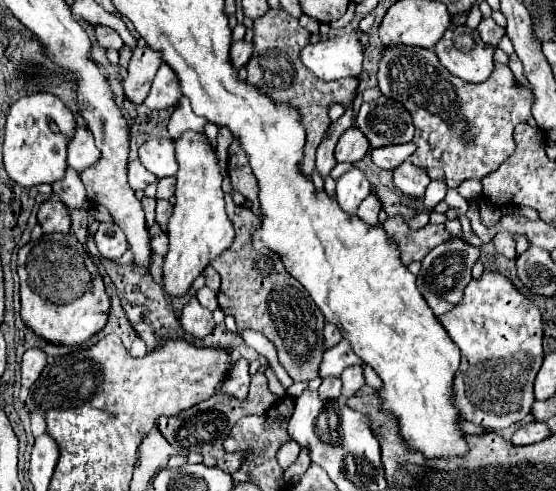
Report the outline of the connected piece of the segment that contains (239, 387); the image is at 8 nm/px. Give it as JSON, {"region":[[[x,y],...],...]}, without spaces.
{"region":[[[245,359],[235,361],[227,379],[221,385],[221,391],[239,399],[239,401],[243,397],[247,397],[247,391],[249,391],[249,361],[245,361]]]}

